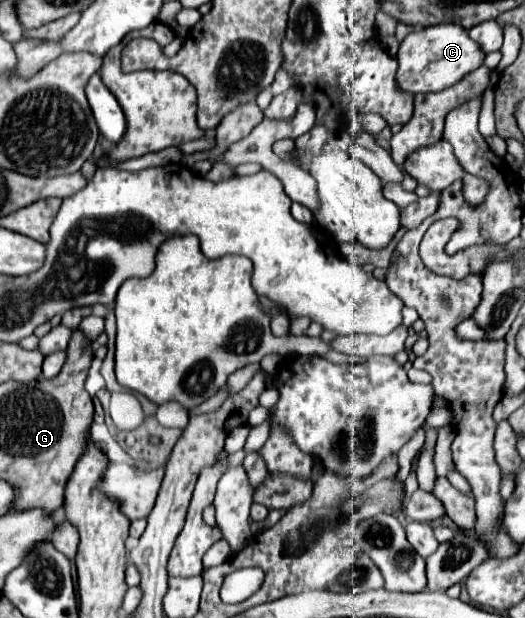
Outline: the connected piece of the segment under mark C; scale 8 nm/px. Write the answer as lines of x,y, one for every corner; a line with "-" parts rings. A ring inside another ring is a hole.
433,25
421,31
409,33
397,53
397,85
409,93
433,93
455,85
467,73
483,65
485,53
481,47
467,35
467,29
459,25

